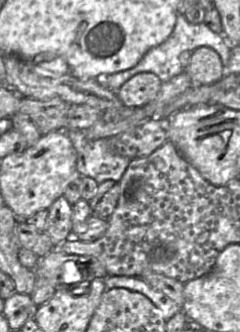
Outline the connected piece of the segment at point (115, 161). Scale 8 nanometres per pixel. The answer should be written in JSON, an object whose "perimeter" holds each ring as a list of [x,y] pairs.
{"perimeter":[[[64,130],[77,152],[77,170],[79,175],[91,177],[98,184],[107,180],[119,182],[132,159],[115,153],[110,148],[109,138],[89,140],[83,130]]]}

